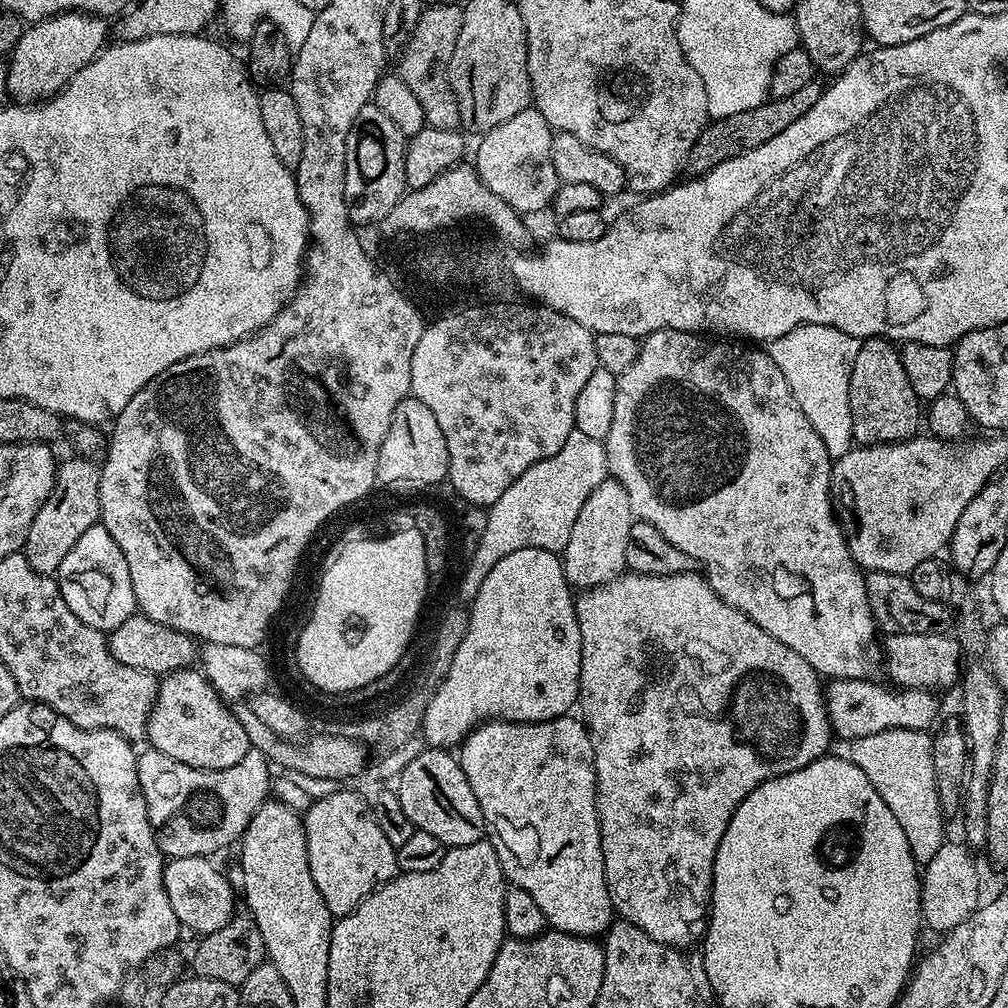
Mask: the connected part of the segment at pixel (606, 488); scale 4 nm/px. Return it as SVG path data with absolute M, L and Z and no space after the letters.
M611 478L603 480L594 490L594 494L590 494L590 498L586 498L582 510L578 510L578 518L574 518L574 530L570 530L570 542L566 542L562 553L564 573L573 589L597 588L599 584L613 580L615 576L619 576L625 571L628 563L626 550L632 523L634 523L634 517L626 490L617 480Z

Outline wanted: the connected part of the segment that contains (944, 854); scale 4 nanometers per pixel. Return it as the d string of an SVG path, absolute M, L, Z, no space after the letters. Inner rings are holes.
M945 842L938 850L938 854L934 854L934 858L930 858L930 862L923 865L922 868L922 879L920 881L920 914L923 923L927 927L929 924L934 931L940 932L939 934L951 932L954 926L961 924L982 903L982 897L980 897L980 876L976 873L975 862L972 861L973 853L963 843L960 844Z

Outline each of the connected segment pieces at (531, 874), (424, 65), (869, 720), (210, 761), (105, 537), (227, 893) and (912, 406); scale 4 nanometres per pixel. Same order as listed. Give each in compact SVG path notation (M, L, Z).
M555 716L546 722L529 724L509 720L485 722L459 745L458 759L474 798L478 798L478 806L482 806L484 830L502 862L507 883L526 890L538 902L549 929L571 936L600 938L614 923L614 909L602 858L594 746L583 719L574 717Z
M440 4L437 8L425 7L412 37L402 49L399 57L400 79L410 86L414 98L422 102L424 119L427 127L438 130L456 130L460 128L460 111L455 94L452 93L452 83L448 81L448 63L454 54L454 46L458 42L458 34L462 30L462 8L456 4Z
M872 678L827 681L828 721L832 723L833 733L839 739L841 736L845 742L851 742L858 738L889 732L895 728L923 732L937 723L936 715L940 712L940 704L936 701L935 691L927 688L895 688L887 683L875 684L874 681Z
M195 667L169 672L159 681L156 701L148 719L146 740L151 747L166 754L166 758L174 758L174 762L182 762L182 766L190 766L198 770L226 770L230 766L238 766L238 762L242 762L242 758L246 758L250 750L246 730L242 730L242 722L238 722L231 707L203 671Z
M101 523L90 526L78 542L74 542L74 547L70 549L70 554L62 558L62 566L54 573L54 579L62 590L62 598L66 598L66 606L86 622L86 626L94 626L102 633L113 632L126 618L137 615L136 595L134 586L130 582L130 566L126 566L126 558L122 558L122 550L118 550L118 542L110 538L110 530L106 530Z
M178 856L172 859L169 859L167 863L164 865L164 889L166 890L166 898L170 898L170 906L174 909L174 914L178 918L178 922L188 931L188 928L192 932L200 932L199 935L201 937L209 936L210 934L214 934L214 930L222 930L222 926L226 926L226 922L230 922L234 913L237 911L236 908L236 900L238 904L238 896L232 893L232 884L227 880L226 877L223 876L222 873L219 872L218 869L212 865L213 861L206 856Z
M868 338L854 358L854 370L850 370L850 410L852 411L852 439L857 445L896 444L900 440L911 440L922 428L922 401L914 394L906 370L902 370L902 358L897 345L883 338Z

